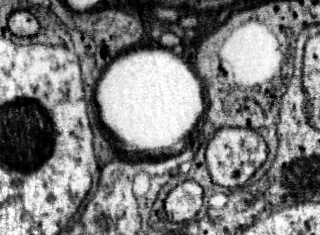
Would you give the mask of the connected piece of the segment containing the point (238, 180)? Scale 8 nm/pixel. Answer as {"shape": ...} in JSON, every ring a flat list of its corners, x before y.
{"shape":[[220,128,206,148,206,162,212,182,226,188,244,186,248,178,266,162,266,154,268,154,266,142,258,132,250,128]]}

